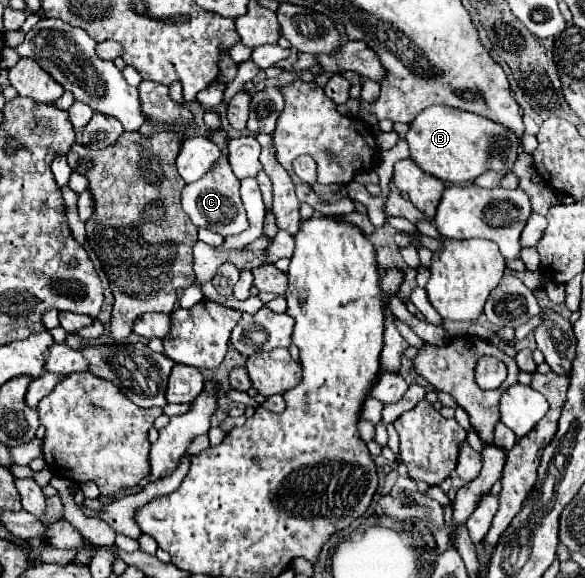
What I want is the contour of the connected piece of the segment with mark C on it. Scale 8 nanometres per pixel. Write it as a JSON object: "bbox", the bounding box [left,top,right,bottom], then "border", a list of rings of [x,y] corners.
{"bbox":[182,130,248,236],"border":[[[218,130],[212,136],[212,142],[216,142],[222,148],[222,158],[220,162],[198,182],[186,184],[182,190],[182,208],[188,214],[188,218],[192,220],[194,226],[198,228],[210,228],[222,236],[232,236],[232,234],[240,234],[244,230],[248,230],[248,218],[244,214],[244,206],[240,200],[240,180],[232,174],[230,166],[228,166],[228,158],[226,158],[226,144],[224,144],[226,132]]]}

